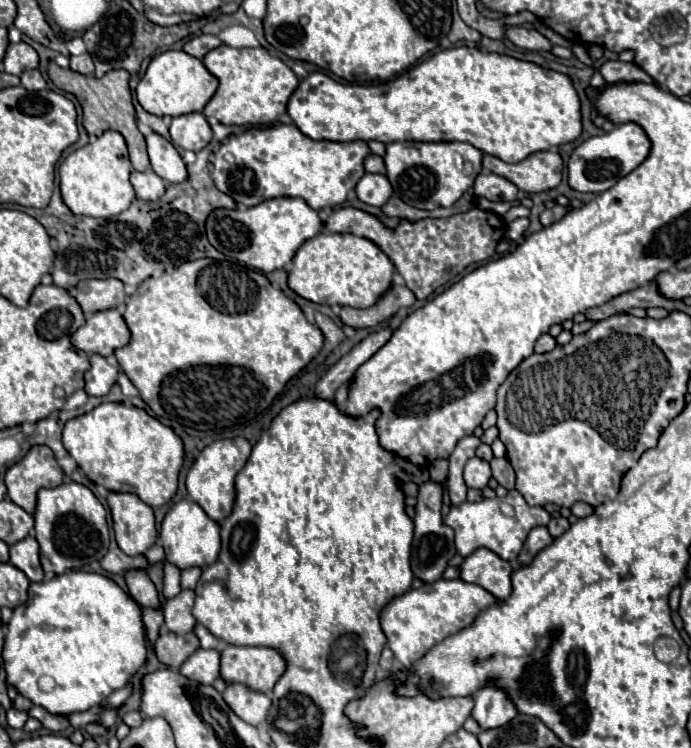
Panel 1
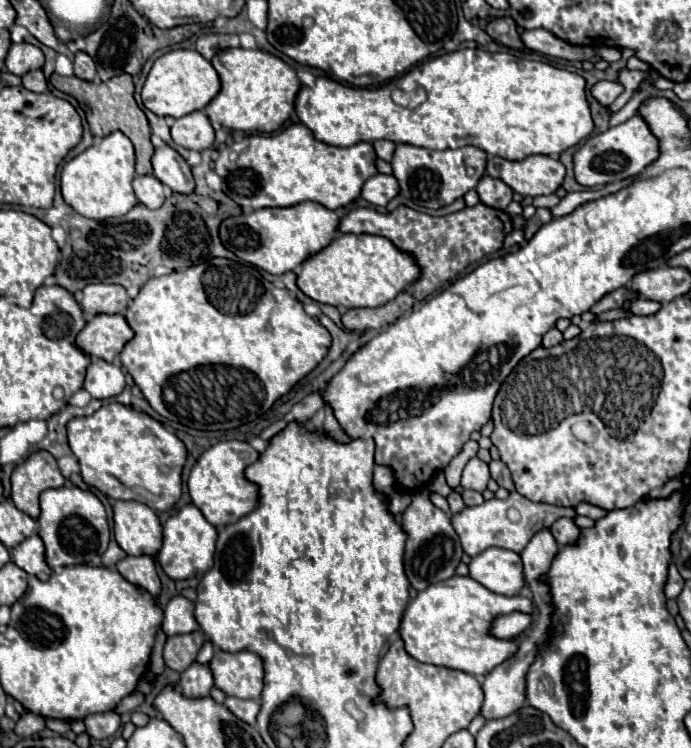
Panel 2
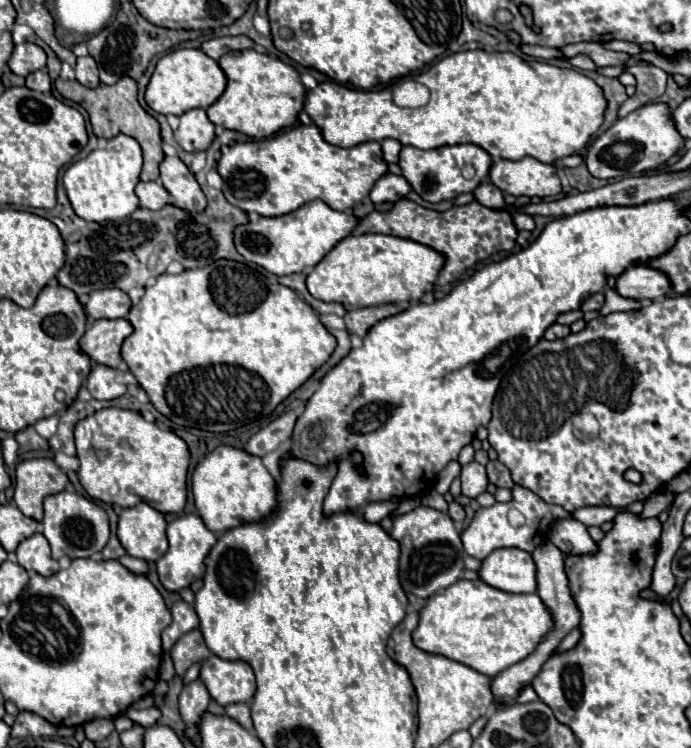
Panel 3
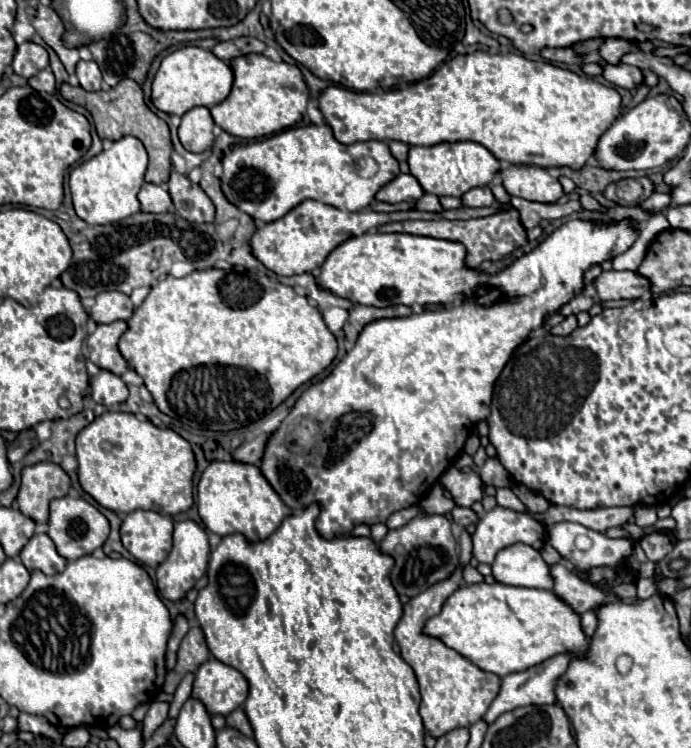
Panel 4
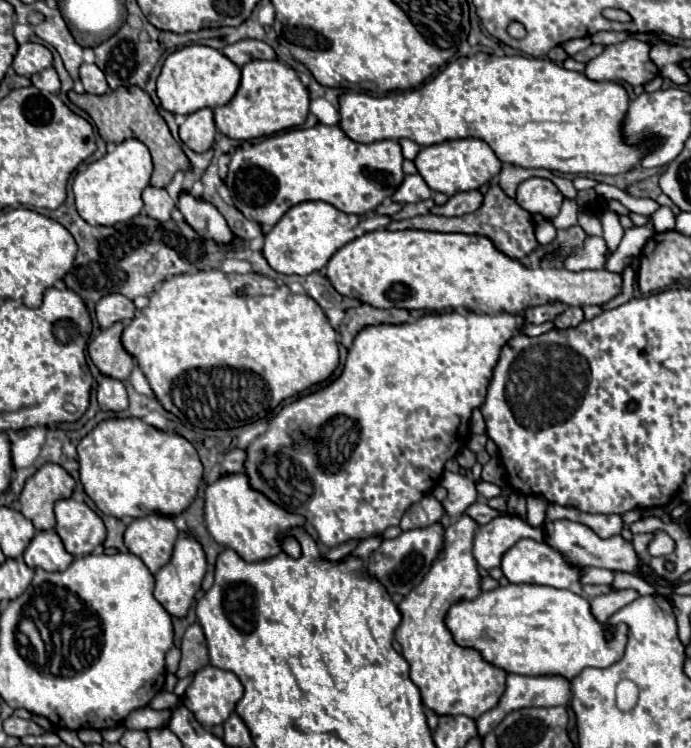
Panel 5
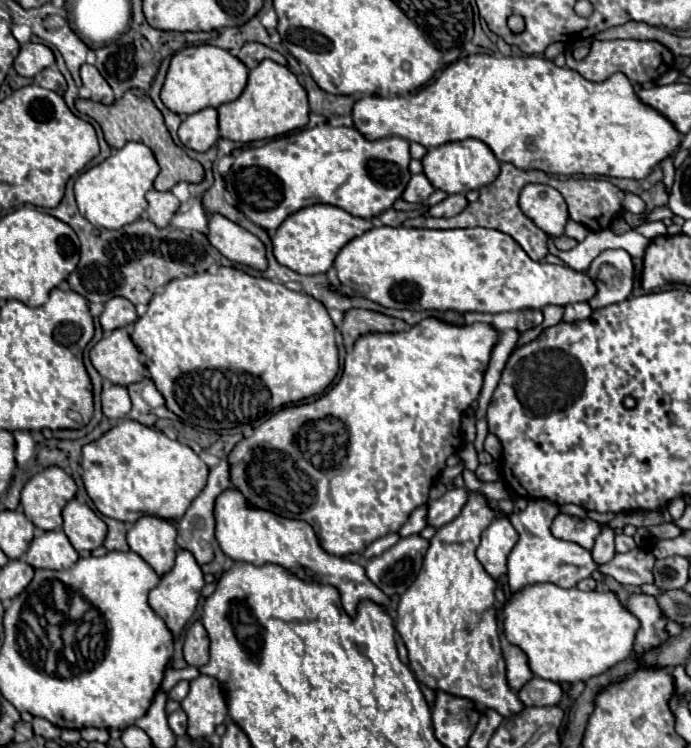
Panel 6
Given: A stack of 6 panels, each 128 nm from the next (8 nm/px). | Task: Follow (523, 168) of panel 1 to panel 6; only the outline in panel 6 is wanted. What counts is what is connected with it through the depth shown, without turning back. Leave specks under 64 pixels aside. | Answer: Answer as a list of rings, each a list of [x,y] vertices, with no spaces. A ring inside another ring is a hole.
[[[528,184],[520,194],[522,212],[548,236],[558,238],[570,220],[568,206],[560,192],[544,184]]]

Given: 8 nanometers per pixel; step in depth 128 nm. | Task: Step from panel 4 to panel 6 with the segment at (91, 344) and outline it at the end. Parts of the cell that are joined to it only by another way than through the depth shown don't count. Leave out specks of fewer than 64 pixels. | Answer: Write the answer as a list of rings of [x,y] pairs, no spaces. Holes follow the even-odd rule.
[[[118,328],[104,336],[92,350],[90,360],[98,374],[112,384],[128,386],[140,382],[144,376],[144,364],[140,362],[140,350],[132,342],[124,328]]]

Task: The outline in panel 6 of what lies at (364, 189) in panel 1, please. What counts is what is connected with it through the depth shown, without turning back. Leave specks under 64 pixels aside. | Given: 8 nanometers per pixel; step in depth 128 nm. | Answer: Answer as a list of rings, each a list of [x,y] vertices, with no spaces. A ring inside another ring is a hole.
[[[414,174],[414,176],[410,178],[410,182],[408,182],[402,198],[404,198],[406,202],[412,202],[412,200],[416,200],[416,202],[426,202],[432,192],[434,192],[434,186],[430,184],[430,180],[428,180],[424,174]]]

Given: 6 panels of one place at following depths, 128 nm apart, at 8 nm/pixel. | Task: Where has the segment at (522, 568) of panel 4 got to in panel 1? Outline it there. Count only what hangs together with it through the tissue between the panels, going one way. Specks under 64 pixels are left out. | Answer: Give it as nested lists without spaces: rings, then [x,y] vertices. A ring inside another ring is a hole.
[[[478,548],[460,566],[460,578],[464,582],[478,584],[500,600],[506,600],[512,592],[510,574],[512,574],[512,564],[502,560],[488,548]]]

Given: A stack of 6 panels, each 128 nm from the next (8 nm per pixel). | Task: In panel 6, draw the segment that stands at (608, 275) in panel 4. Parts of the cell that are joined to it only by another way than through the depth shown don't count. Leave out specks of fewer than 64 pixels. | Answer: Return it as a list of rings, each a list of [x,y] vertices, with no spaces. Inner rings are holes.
[[[380,226],[364,232],[362,236],[352,238],[336,256],[334,268],[338,270],[338,278],[344,288],[366,296],[372,302],[378,302],[386,308],[404,308],[404,310],[454,310],[454,312],[488,312],[488,314],[498,314],[498,312],[518,312],[522,308],[544,308],[548,304],[558,304],[558,306],[568,306],[576,302],[588,302],[596,294],[594,282],[584,274],[584,272],[574,272],[566,266],[556,266],[548,262],[536,262],[532,260],[512,236],[500,232],[500,230],[490,230],[490,228],[454,228],[454,230],[428,230],[428,228],[406,228],[406,226]]]

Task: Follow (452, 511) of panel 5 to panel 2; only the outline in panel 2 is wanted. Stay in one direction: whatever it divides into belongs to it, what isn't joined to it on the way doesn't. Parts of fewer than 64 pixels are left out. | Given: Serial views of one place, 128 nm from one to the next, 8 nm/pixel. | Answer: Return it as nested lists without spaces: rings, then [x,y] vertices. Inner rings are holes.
[[[470,458],[464,472],[462,472],[462,488],[470,488],[476,492],[484,492],[486,484],[490,480],[490,472],[488,472],[488,464],[484,464],[478,458]]]

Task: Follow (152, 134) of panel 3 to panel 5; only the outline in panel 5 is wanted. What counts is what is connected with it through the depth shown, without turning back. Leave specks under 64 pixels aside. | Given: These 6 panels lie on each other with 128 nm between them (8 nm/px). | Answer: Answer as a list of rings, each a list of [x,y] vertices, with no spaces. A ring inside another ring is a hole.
[[[122,86],[118,90],[112,90],[112,92],[104,94],[104,96],[70,92],[68,98],[72,100],[72,104],[76,104],[78,108],[82,108],[84,112],[90,114],[90,118],[98,126],[98,132],[100,132],[104,142],[120,144],[120,142],[124,142],[128,138],[136,138],[136,140],[140,140],[140,142],[144,142],[148,146],[148,150],[152,154],[152,160],[154,160],[154,174],[152,174],[152,180],[150,180],[152,186],[166,188],[178,170],[182,170],[182,172],[192,170],[190,160],[182,152],[180,144],[172,138],[164,118],[158,114],[154,102],[138,86],[126,86],[126,88]]]

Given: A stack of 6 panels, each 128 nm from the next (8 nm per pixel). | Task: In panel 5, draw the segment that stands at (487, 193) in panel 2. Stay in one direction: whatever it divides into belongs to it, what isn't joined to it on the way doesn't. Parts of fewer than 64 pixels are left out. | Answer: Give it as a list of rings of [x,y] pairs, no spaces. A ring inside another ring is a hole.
[[[478,190],[458,192],[458,194],[450,196],[446,204],[434,206],[432,214],[440,214],[440,216],[462,216],[462,214],[474,212],[476,208],[480,208],[480,204],[482,204],[482,194]]]

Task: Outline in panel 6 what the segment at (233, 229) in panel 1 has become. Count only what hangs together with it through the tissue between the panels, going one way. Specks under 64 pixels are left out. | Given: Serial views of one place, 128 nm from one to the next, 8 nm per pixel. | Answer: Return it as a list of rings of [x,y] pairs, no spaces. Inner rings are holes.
[[[314,204],[308,208],[298,210],[296,214],[288,216],[282,226],[278,228],[276,236],[272,238],[274,244],[274,256],[280,264],[288,266],[290,270],[298,274],[324,274],[332,268],[336,254],[344,244],[348,244],[354,236],[364,234],[370,230],[370,222],[364,218],[356,218],[342,208],[330,206],[330,204]]]

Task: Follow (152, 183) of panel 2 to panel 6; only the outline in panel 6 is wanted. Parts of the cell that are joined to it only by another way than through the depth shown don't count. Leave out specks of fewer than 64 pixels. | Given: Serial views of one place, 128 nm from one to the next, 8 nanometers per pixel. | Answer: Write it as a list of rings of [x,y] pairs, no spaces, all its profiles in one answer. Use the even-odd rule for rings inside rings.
[[[154,188],[146,194],[146,200],[148,200],[148,210],[146,210],[148,218],[158,228],[166,228],[180,206],[180,202],[176,200],[176,196],[172,192],[160,192]]]

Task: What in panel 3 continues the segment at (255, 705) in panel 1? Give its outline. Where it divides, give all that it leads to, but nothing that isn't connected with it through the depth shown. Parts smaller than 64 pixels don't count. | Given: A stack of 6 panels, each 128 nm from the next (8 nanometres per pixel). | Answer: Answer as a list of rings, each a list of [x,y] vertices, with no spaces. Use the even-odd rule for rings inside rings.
[[[230,704],[230,706],[226,706],[226,716],[230,716],[232,720],[236,720],[240,726],[248,728],[248,732],[254,732],[248,704]]]

